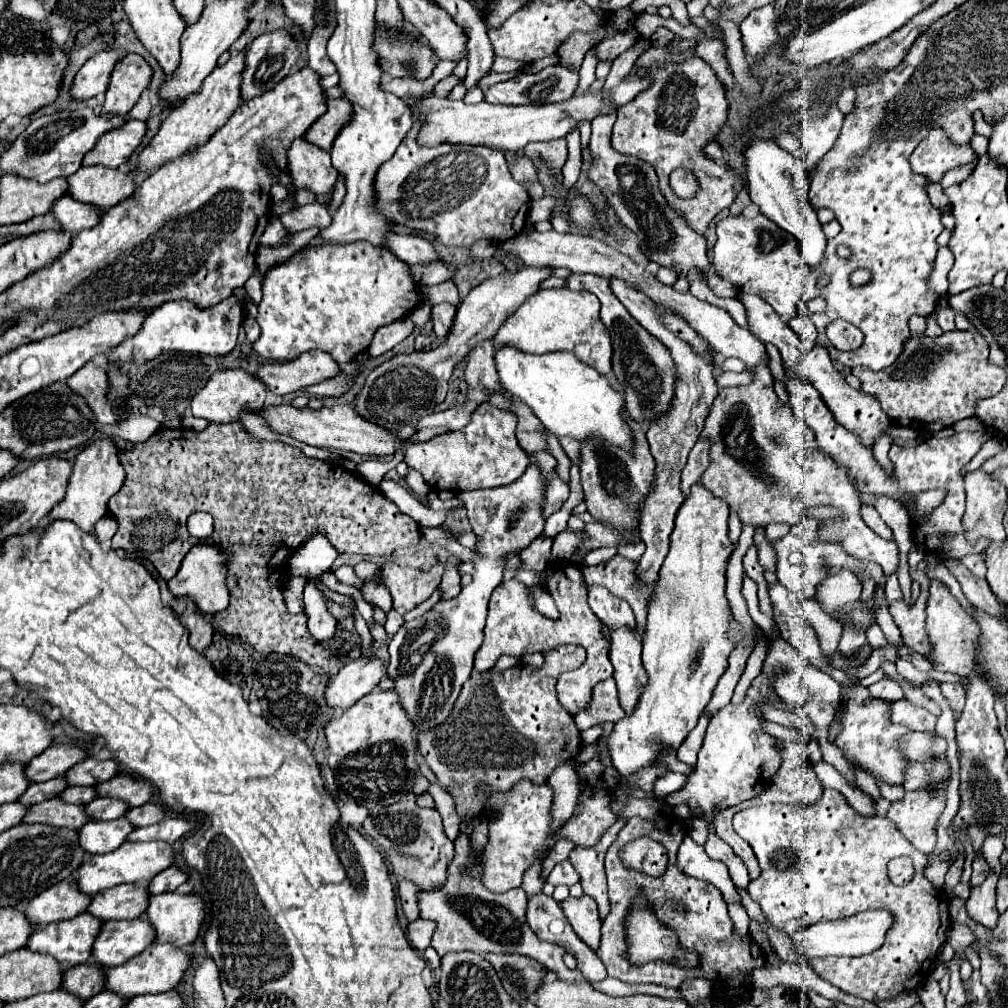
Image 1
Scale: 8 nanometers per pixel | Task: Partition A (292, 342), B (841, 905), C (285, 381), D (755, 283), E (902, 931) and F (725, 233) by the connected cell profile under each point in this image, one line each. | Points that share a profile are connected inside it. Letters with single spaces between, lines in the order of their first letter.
A
B E
C
D F

